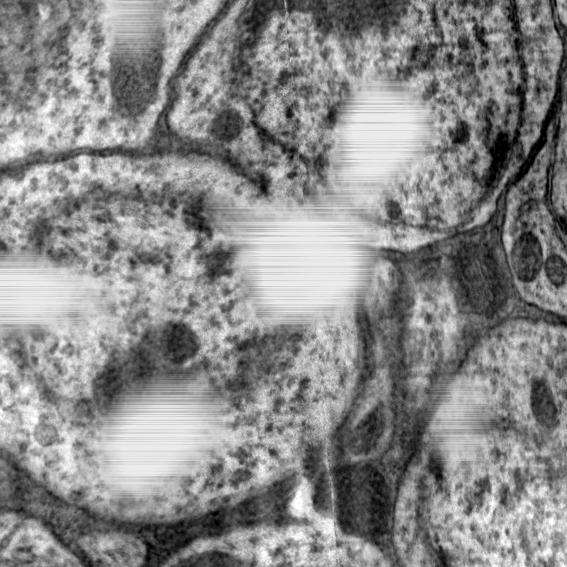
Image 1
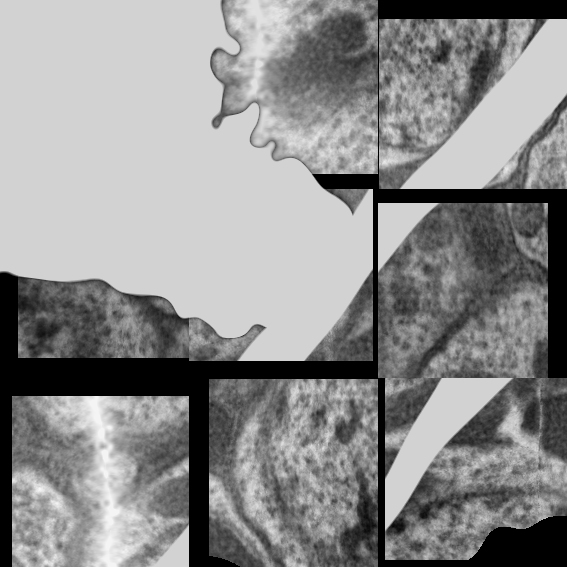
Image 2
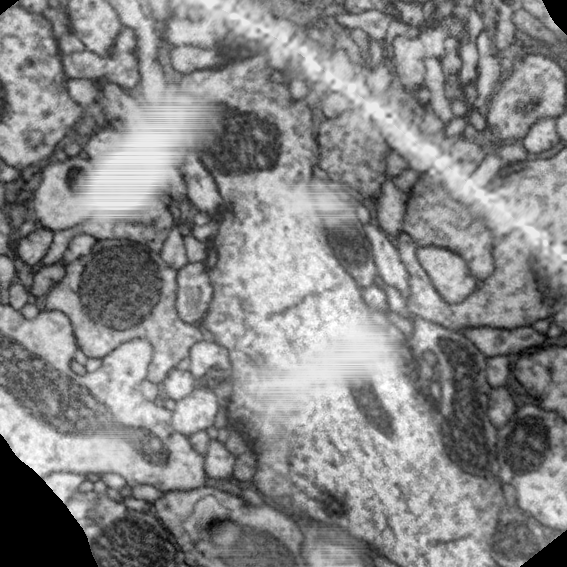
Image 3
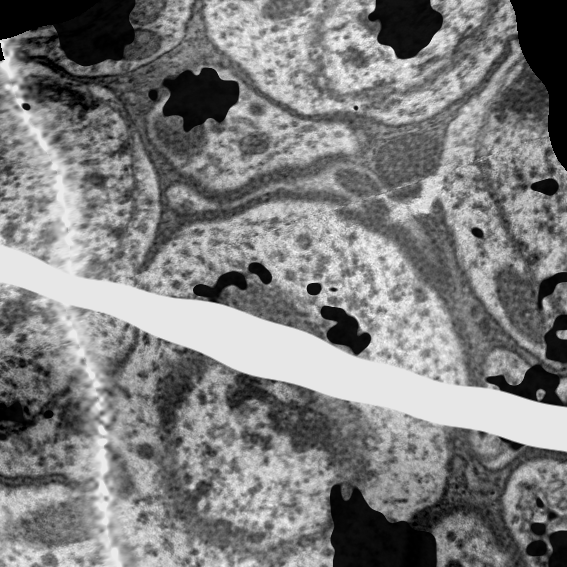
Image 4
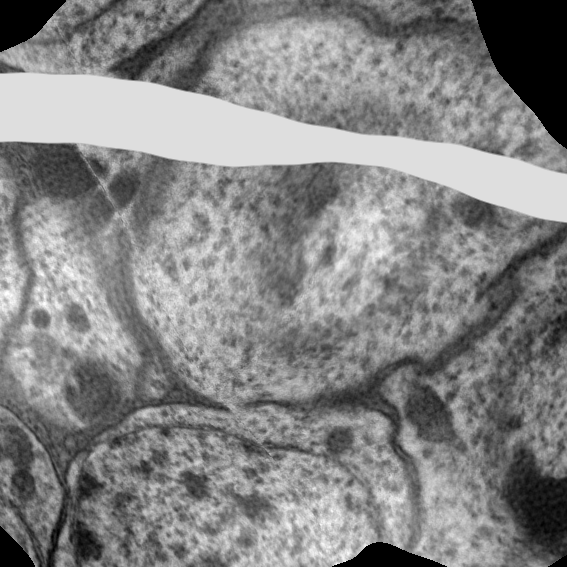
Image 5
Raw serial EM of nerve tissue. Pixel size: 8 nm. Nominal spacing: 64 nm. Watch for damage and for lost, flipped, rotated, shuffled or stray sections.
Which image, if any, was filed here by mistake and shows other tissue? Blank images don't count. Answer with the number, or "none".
3

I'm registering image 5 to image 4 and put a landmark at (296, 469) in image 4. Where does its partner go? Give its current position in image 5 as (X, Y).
(359, 188)

